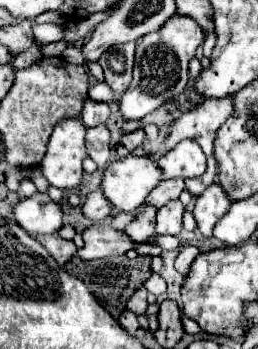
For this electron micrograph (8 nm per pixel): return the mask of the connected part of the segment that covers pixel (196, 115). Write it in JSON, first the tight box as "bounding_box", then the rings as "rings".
{"bounding_box":[166,97,230,156],"rings":[[[230,97],[226,99],[204,99],[202,105],[182,113],[172,125],[166,137],[166,149],[172,149],[182,139],[194,139],[206,156],[214,152],[216,131],[222,121],[230,117]]]}

